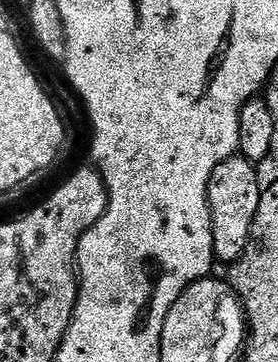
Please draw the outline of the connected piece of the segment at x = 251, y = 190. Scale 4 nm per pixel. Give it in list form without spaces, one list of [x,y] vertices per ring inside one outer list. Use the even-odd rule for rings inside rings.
[[[234,156],[223,160],[211,172],[209,181],[209,211],[211,212],[211,240],[213,241],[213,257],[218,263],[232,264],[237,262],[249,246],[253,232],[253,221],[259,212],[259,176],[257,166],[247,159]]]

